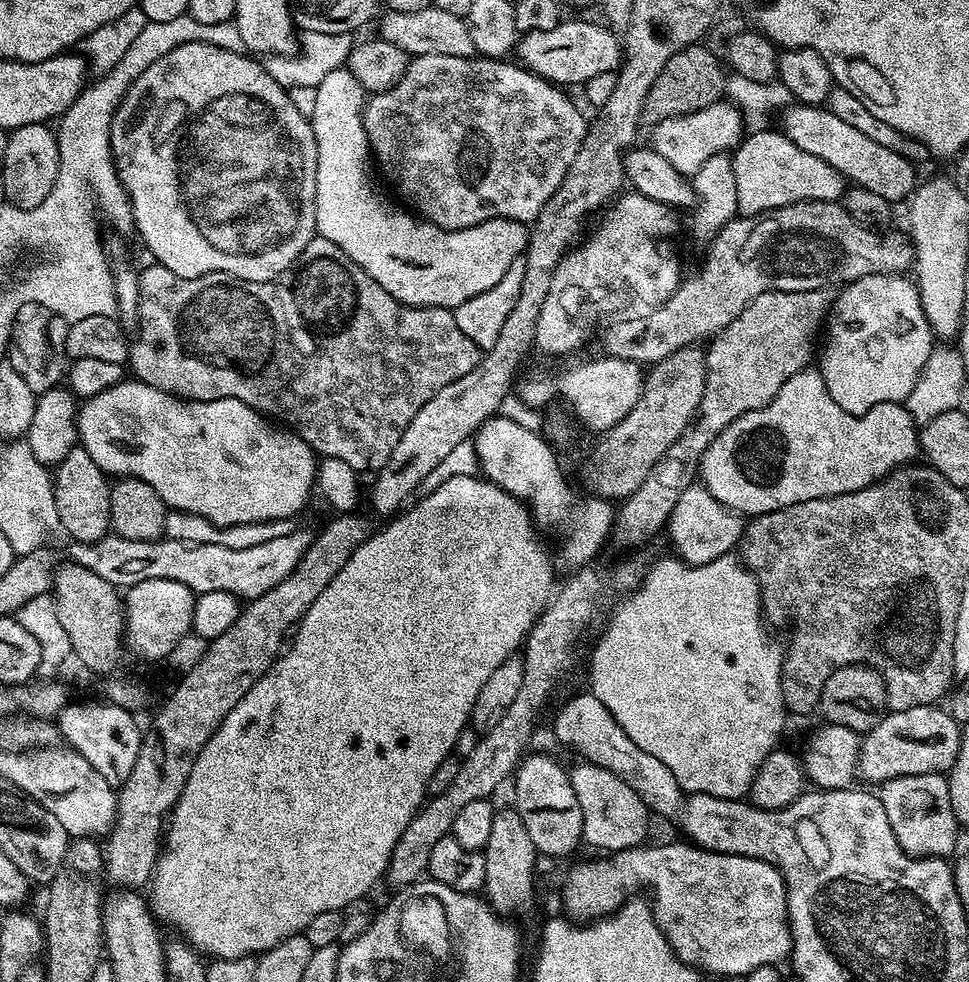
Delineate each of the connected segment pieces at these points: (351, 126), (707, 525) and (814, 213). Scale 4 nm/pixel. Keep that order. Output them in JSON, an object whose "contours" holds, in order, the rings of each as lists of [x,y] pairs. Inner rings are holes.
{"contours":[[[[345,66],[330,70],[326,78],[314,90],[310,119],[316,149],[318,150],[318,170],[316,171],[316,230],[323,240],[334,242],[342,254],[355,267],[374,278],[386,294],[394,297],[407,308],[447,308],[455,310],[474,294],[490,290],[490,286],[502,279],[514,258],[524,255],[528,246],[529,229],[519,220],[505,220],[503,216],[475,224],[469,228],[439,228],[437,224],[421,222],[411,211],[403,212],[395,199],[391,200],[376,185],[372,177],[374,160],[370,155],[366,130],[364,129],[364,87],[350,74]]],[[[699,482],[689,483],[686,490],[674,502],[674,510],[670,510],[670,518],[666,525],[666,537],[672,543],[671,551],[687,564],[705,564],[714,562],[714,558],[729,555],[739,545],[744,533],[745,517],[741,513],[733,512],[710,490],[706,490]]],[[[803,200],[802,202],[794,202],[790,206],[775,208],[773,212],[766,212],[763,216],[731,220],[707,245],[708,253],[705,254],[704,261],[700,264],[700,269],[693,276],[685,275],[681,279],[680,284],[674,290],[674,298],[671,303],[668,303],[666,308],[660,309],[660,312],[656,312],[656,315],[649,316],[648,319],[640,323],[632,323],[626,326],[628,328],[628,336],[632,336],[632,356],[636,356],[633,362],[641,366],[651,366],[657,364],[662,358],[674,354],[679,348],[691,348],[707,341],[715,336],[717,332],[721,332],[731,320],[738,318],[738,314],[742,314],[744,307],[750,302],[754,302],[754,298],[758,298],[758,294],[766,294],[767,292],[819,292],[821,290],[832,290],[832,287],[835,289],[837,286],[852,284],[858,278],[869,276],[870,274],[878,274],[879,272],[907,273],[914,264],[911,239],[903,231],[900,231],[901,233],[884,231],[888,230],[877,230],[875,227],[867,224],[858,223],[844,209],[843,203],[830,200]]]]}

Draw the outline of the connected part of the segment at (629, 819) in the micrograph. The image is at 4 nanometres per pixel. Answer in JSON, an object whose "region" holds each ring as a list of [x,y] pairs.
{"region":[[[580,762],[575,769],[571,769],[572,786],[574,788],[574,798],[578,798],[578,806],[582,808],[582,830],[584,831],[583,843],[589,844],[592,848],[601,848],[599,851],[604,854],[621,852],[627,848],[639,848],[645,843],[644,835],[648,832],[648,819],[650,813],[648,807],[618,778],[618,774],[610,774],[610,770],[602,770],[602,766]]]}

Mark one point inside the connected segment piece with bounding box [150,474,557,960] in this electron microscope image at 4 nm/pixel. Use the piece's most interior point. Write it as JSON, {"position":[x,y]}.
{"position":[293,808]}

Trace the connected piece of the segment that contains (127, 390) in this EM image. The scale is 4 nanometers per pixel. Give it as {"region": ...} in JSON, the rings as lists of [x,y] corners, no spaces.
{"region":[[[125,378],[119,380],[114,386],[102,390],[102,394],[94,394],[94,398],[83,401],[79,405],[76,413],[76,434],[79,447],[85,448],[98,462],[100,469],[109,477],[123,478],[133,476],[146,486],[154,489],[154,494],[162,498],[162,502],[169,509],[178,512],[189,512],[198,514],[206,518],[212,524],[217,524],[220,528],[229,528],[239,524],[268,524],[272,520],[292,520],[304,508],[304,503],[308,500],[308,495],[313,495],[314,481],[318,467],[317,453],[312,451],[311,446],[295,432],[273,422],[269,417],[261,416],[244,402],[238,402],[236,398],[220,398],[218,400],[184,400],[181,396],[175,396],[169,392],[158,390],[149,384],[143,384],[135,378]]]}

